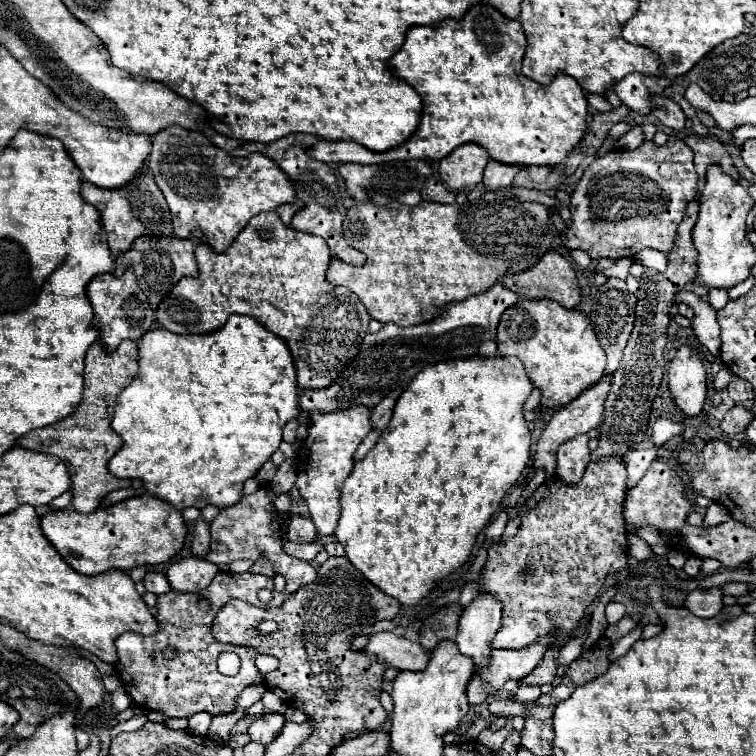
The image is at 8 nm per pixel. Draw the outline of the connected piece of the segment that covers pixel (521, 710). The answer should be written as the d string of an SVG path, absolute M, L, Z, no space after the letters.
M492 700L488 708L490 708L490 714L496 714L498 718L510 718L510 716L520 716L520 718L526 718L528 716L528 706L522 704L522 702L510 702L510 700Z

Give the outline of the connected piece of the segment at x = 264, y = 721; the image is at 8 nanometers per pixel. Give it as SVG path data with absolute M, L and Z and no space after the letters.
M268 712L268 714L264 714L252 722L252 726L248 728L248 736L252 742L258 742L262 746L270 746L272 740L284 728L284 722L286 722L286 718L282 714Z

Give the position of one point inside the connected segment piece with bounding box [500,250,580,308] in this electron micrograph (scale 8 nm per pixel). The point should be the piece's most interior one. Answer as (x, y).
(553, 277)

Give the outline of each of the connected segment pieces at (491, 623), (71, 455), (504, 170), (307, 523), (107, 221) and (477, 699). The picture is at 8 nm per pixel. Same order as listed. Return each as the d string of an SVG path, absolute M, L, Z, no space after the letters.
M480 592L462 612L456 644L462 654L470 656L476 666L486 664L490 656L490 640L500 628L502 604L496 596Z
M96 340L86 354L86 370L84 370L84 396L76 412L66 416L64 420L36 428L24 434L18 444L28 450L54 454L64 460L72 476L72 494L74 494L74 510L82 514L94 512L108 492L118 488L130 488L130 480L122 480L110 474L108 460L122 446L122 438L112 430L112 416L116 406L116 396L134 380L138 372L138 344L132 340L124 340L116 350L106 350L102 340Z
M490 160L486 170L484 170L484 186L490 188L490 190L496 190L496 188L504 188L504 186L510 186L514 176L520 172L518 166L512 166L512 164L502 164L502 162L496 162L496 160Z
M296 514L288 526L288 538L292 542L312 542L316 538L316 526L310 516Z
M144 168L138 176L134 176L122 188L106 190L106 188L98 188L86 180L82 182L80 188L82 188L82 198L100 210L102 226L108 234L108 246L114 256L128 250L130 244L138 236L168 236L168 234L172 234L172 214L166 206L164 194L156 186L154 176L148 172L148 168Z
M474 676L472 682L470 682L468 688L466 688L466 694L468 694L468 702L470 702L472 706L476 706L476 704L484 702L490 694L494 694L494 690L488 688L484 682L480 682L478 676Z

